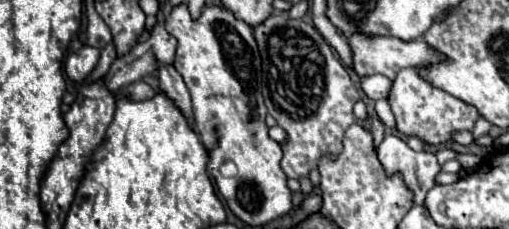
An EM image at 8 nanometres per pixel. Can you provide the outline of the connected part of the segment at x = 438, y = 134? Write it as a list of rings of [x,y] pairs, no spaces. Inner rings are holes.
[[[402,68],[398,76],[392,82],[388,102],[392,106],[392,112],[396,116],[396,126],[402,134],[418,136],[426,144],[442,144],[452,142],[452,132],[458,130],[472,130],[474,122],[478,118],[478,112],[474,106],[464,104],[462,100],[450,96],[444,90],[438,90],[430,86],[426,80],[418,76],[414,68]]]

